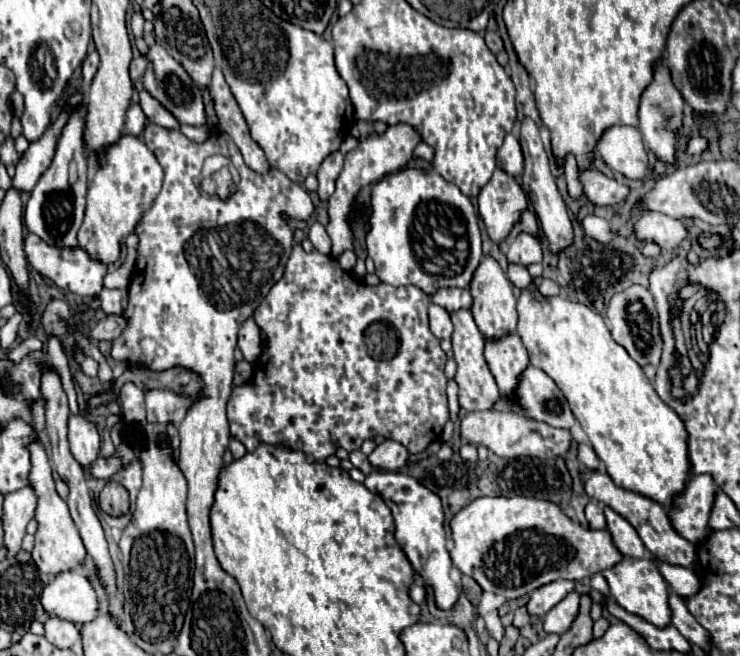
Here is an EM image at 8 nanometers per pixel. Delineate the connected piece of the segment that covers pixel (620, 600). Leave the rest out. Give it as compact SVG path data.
M623 558L615 568L603 572L609 582L613 600L625 608L629 614L635 614L657 628L665 628L671 624L671 608L669 608L669 584L659 572L659 566L651 558Z

